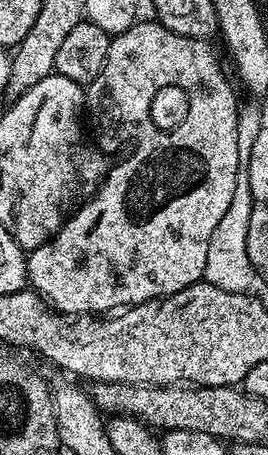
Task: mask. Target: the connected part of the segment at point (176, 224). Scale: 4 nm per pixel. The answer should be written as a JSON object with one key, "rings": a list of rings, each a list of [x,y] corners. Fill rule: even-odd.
{"rings":[[[138,20],[134,22],[127,32],[116,35],[109,43],[107,52],[107,64],[103,64],[103,72],[95,76],[95,80],[90,82],[85,96],[85,110],[87,111],[87,122],[93,125],[95,145],[102,154],[112,156],[112,154],[125,154],[117,163],[108,167],[104,182],[97,188],[96,194],[92,198],[81,203],[59,228],[59,232],[39,248],[28,251],[25,267],[29,273],[28,285],[36,290],[50,306],[59,314],[91,314],[94,316],[104,315],[106,312],[117,312],[122,308],[138,306],[144,302],[150,302],[153,298],[166,298],[169,294],[179,292],[191,284],[202,281],[207,268],[207,244],[211,240],[211,232],[215,232],[215,227],[219,225],[219,220],[227,212],[227,207],[231,204],[231,196],[235,196],[235,184],[237,183],[237,173],[243,165],[241,158],[241,134],[237,131],[237,114],[239,118],[239,106],[237,110],[237,94],[233,91],[234,83],[231,80],[223,80],[227,70],[223,63],[217,59],[217,54],[213,51],[212,41],[204,38],[188,38],[185,34],[176,34],[167,27],[162,26],[156,20],[144,22]],[[185,80],[185,84],[193,86],[195,90],[195,100],[193,100],[193,112],[185,114],[185,118],[179,118],[179,114],[169,114],[165,108],[163,96],[167,90],[169,82]],[[203,80],[203,90],[197,86]]]}

